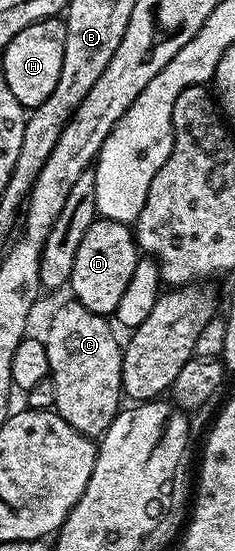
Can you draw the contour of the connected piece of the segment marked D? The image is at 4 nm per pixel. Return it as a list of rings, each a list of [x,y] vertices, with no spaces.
[[[95,218],[88,233],[84,233],[84,241],[80,241],[80,249],[76,249],[76,261],[68,284],[69,290],[74,290],[73,298],[92,309],[92,313],[113,316],[124,289],[128,289],[128,281],[132,281],[132,269],[136,269],[139,258],[138,241],[127,224]]]

